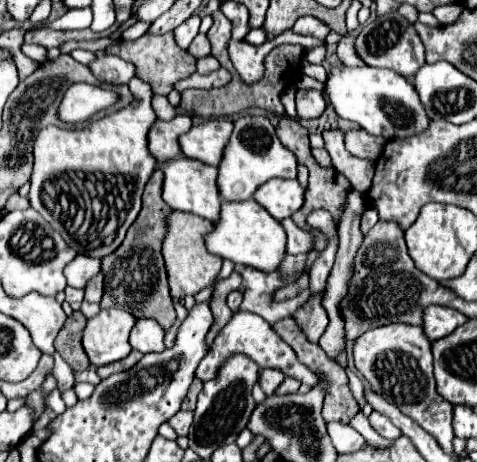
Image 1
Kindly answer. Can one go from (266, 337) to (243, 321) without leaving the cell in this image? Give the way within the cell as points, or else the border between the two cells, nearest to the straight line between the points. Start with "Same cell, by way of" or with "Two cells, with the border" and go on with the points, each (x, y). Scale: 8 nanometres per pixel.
Same cell, by way of (251, 334)

